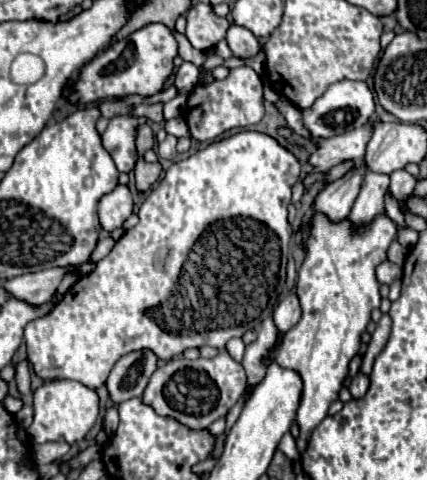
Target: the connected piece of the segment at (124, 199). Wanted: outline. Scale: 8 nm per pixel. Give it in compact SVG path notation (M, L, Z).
M116 185L114 191L106 193L98 203L100 225L106 231L114 231L122 227L122 223L132 215L132 195L126 185Z

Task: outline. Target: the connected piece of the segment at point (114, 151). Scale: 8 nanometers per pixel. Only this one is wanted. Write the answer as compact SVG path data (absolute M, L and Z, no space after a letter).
M114 117L102 133L102 145L114 159L118 171L128 173L138 161L134 133L136 127L146 123L144 117Z

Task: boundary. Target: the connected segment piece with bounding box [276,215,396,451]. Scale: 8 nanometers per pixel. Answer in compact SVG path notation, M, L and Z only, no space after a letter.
M322 215L314 217L312 231L306 241L306 259L298 271L298 285L296 285L296 293L302 307L302 319L284 335L284 341L276 353L276 363L280 367L298 371L304 381L302 401L296 415L296 423L300 425L300 437L296 445L300 451L304 451L308 443L310 431L322 421L322 417L326 417L330 403L338 399L338 391L348 373L348 363L360 349L360 335L370 321L370 311L374 307L380 307L380 293L374 269L378 263L386 261L386 249L394 239L396 239L396 225L386 215L376 217L362 235L352 235L352 227L348 221L332 223Z

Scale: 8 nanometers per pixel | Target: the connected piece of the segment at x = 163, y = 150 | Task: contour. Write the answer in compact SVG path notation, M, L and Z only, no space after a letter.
M166 135L166 139L158 145L158 155L162 159L174 159L176 157L176 137L174 135Z

